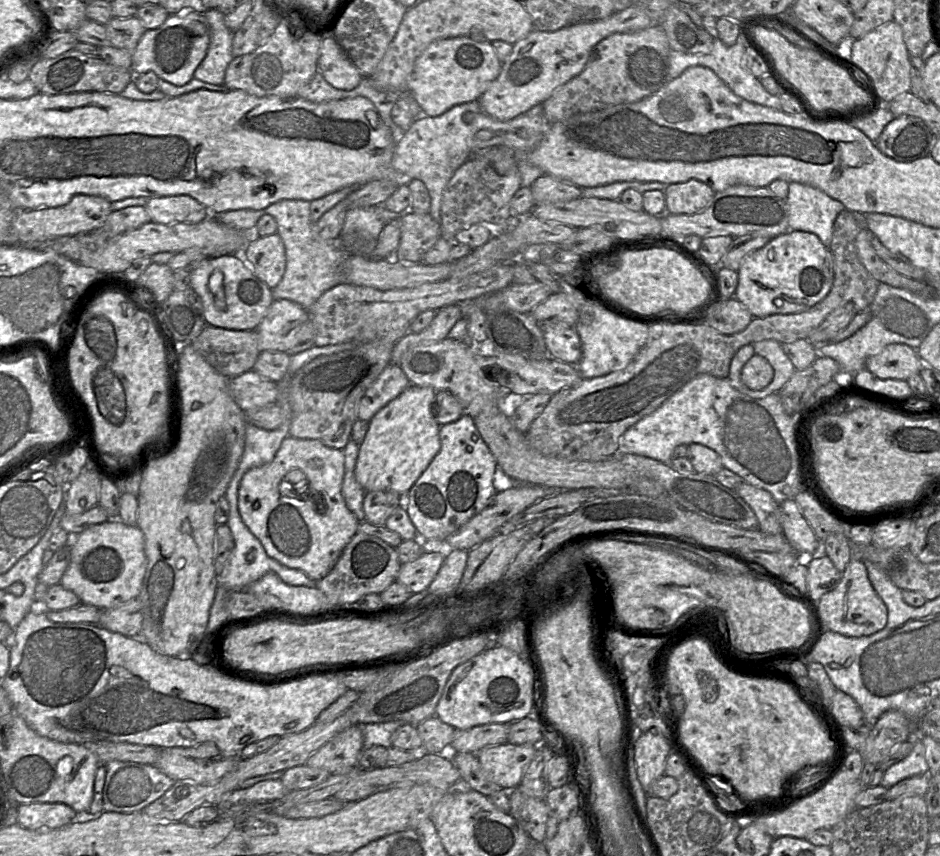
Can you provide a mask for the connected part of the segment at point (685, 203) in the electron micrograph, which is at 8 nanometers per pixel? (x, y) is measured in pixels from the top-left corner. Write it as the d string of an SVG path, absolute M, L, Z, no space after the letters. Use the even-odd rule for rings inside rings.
M696 179L669 184L665 190L666 213L693 215L702 212L711 204L715 194L708 184Z

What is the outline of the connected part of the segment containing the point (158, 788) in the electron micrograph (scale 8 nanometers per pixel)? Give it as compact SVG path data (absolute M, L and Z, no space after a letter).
M110 761L105 765L105 768L106 778L103 788L104 812L122 814L141 812L146 806L159 799L176 783L155 765Z

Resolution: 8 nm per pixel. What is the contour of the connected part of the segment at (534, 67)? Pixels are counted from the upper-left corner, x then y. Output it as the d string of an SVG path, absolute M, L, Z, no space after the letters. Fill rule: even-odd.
M631 5L603 20L577 23L552 32L534 29L513 44L511 54L501 65L500 74L478 101L491 117L499 121L511 120L542 104L558 87L580 74L601 40L614 33L636 32L651 25L650 17Z

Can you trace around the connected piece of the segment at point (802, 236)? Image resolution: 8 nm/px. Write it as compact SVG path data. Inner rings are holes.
M788 230L745 257L734 297L754 318L809 310L830 292L834 281L831 251L810 232Z

